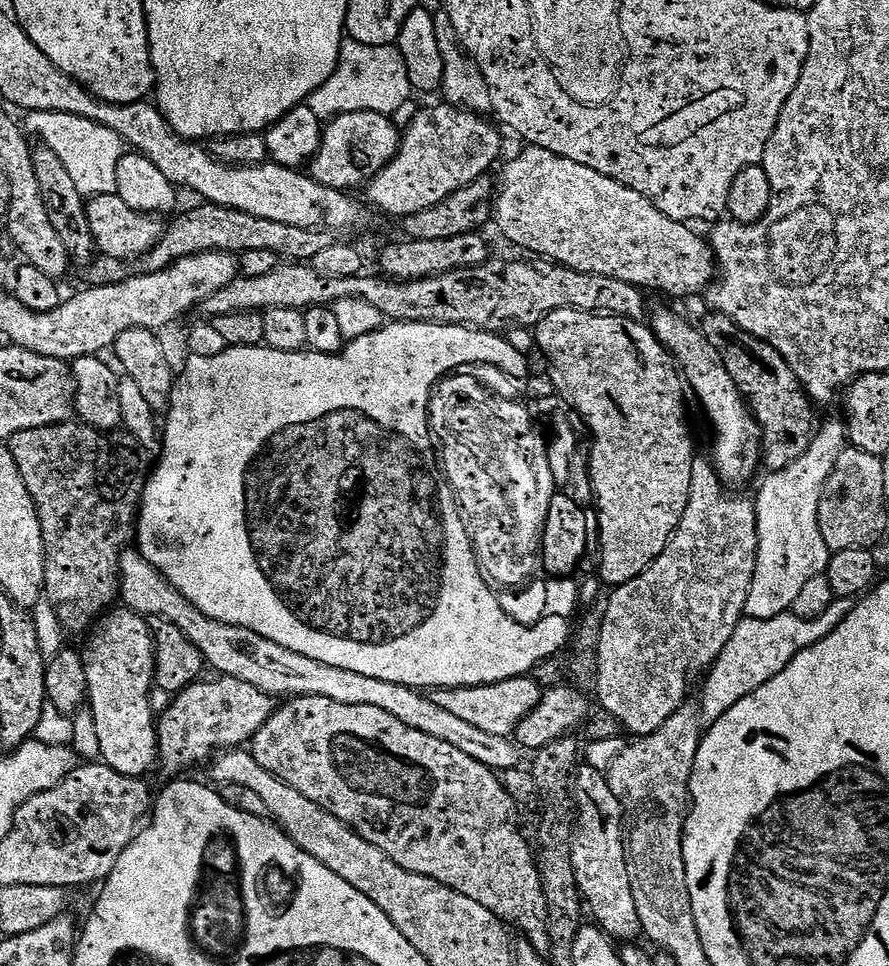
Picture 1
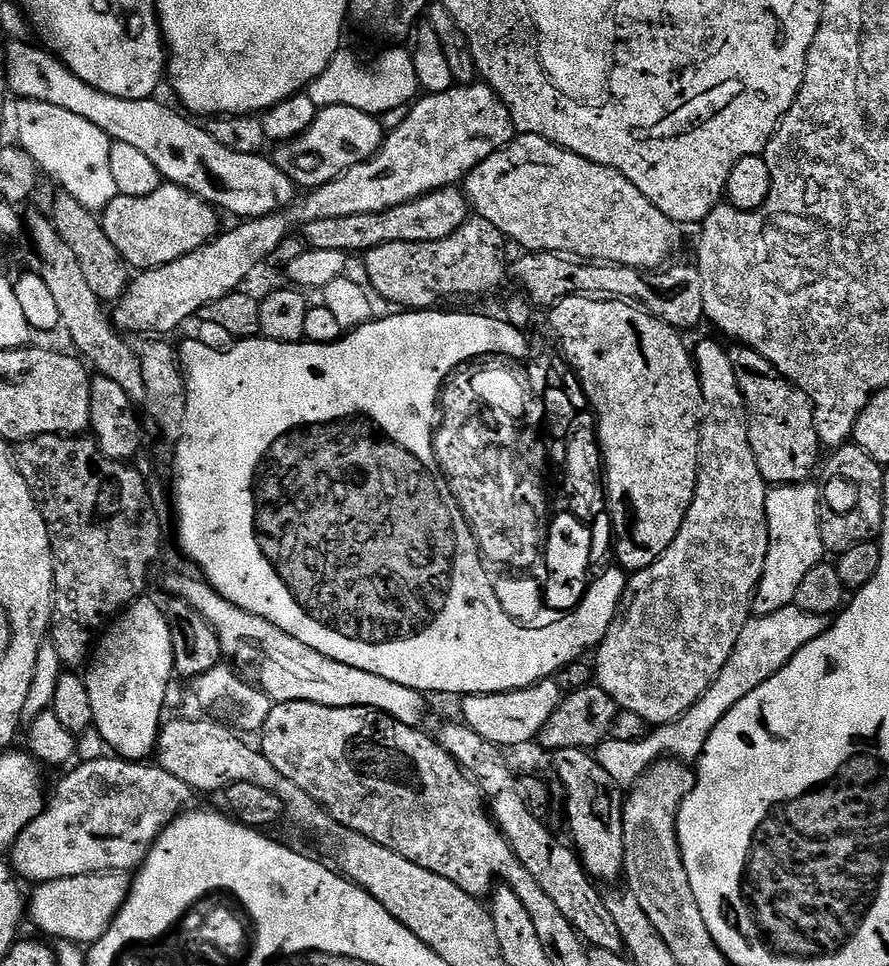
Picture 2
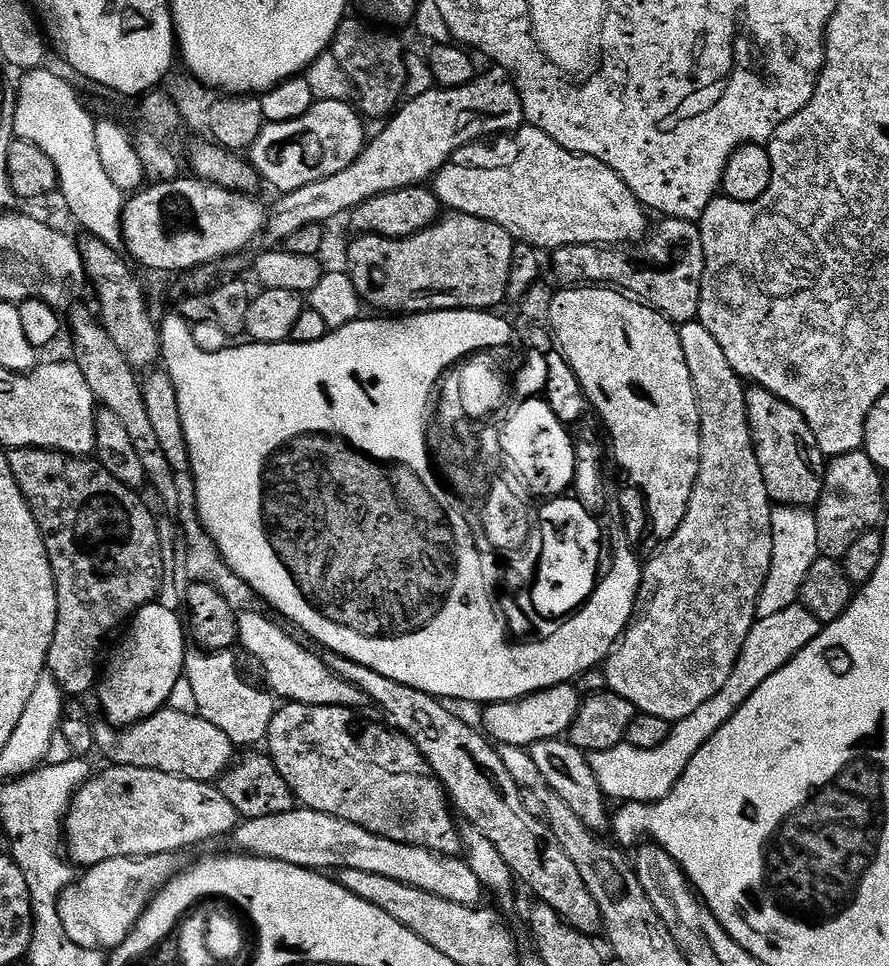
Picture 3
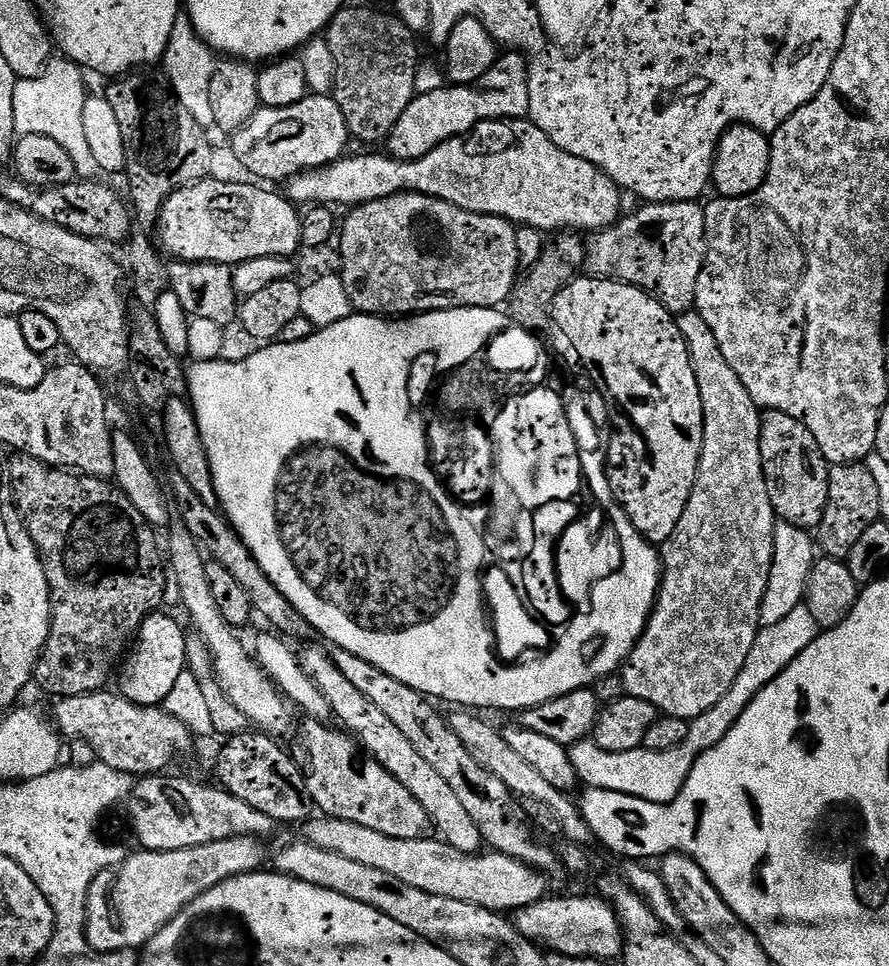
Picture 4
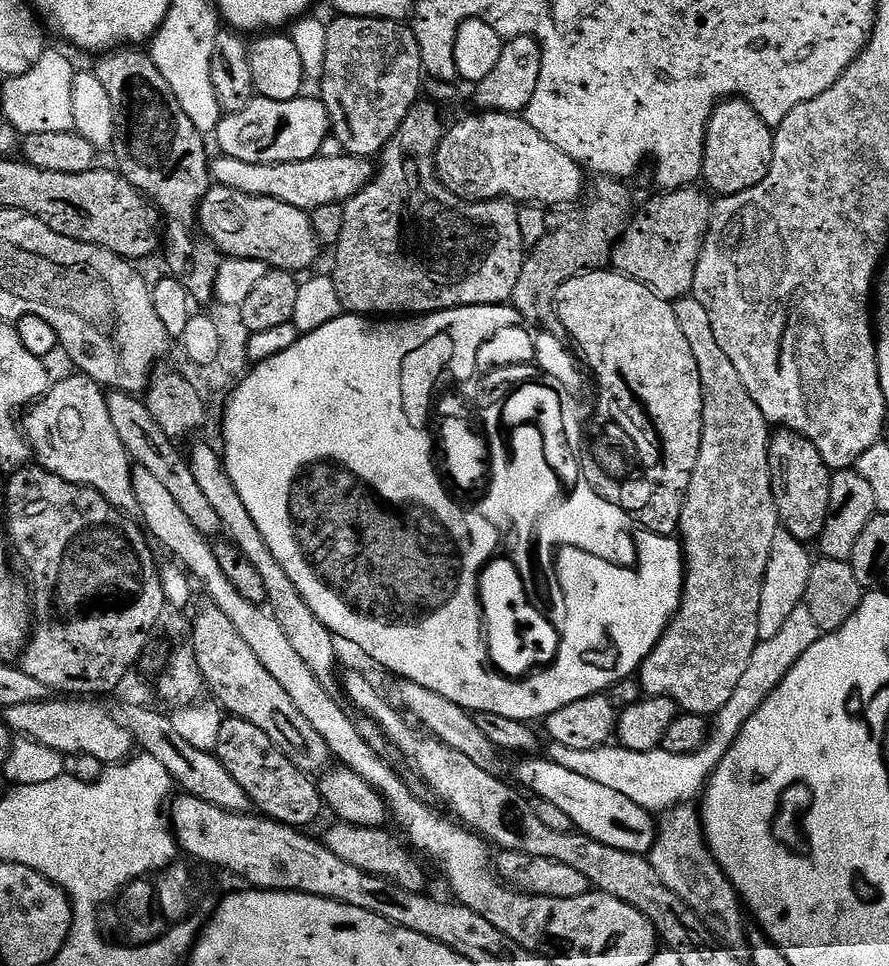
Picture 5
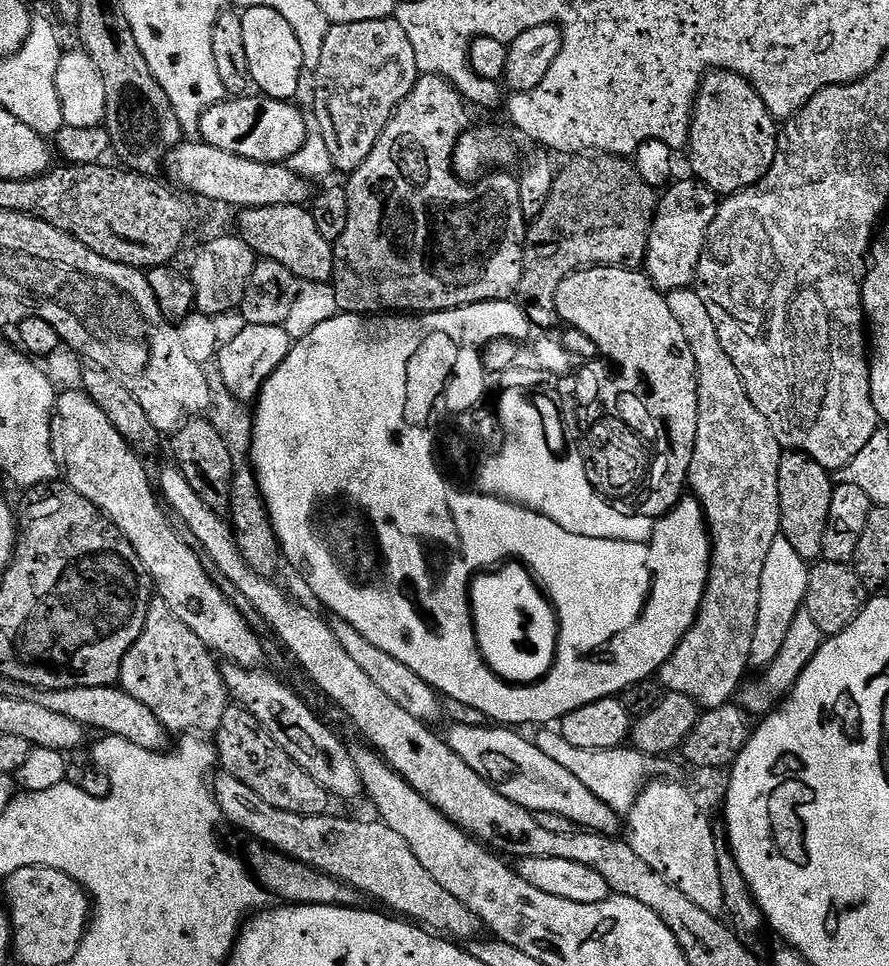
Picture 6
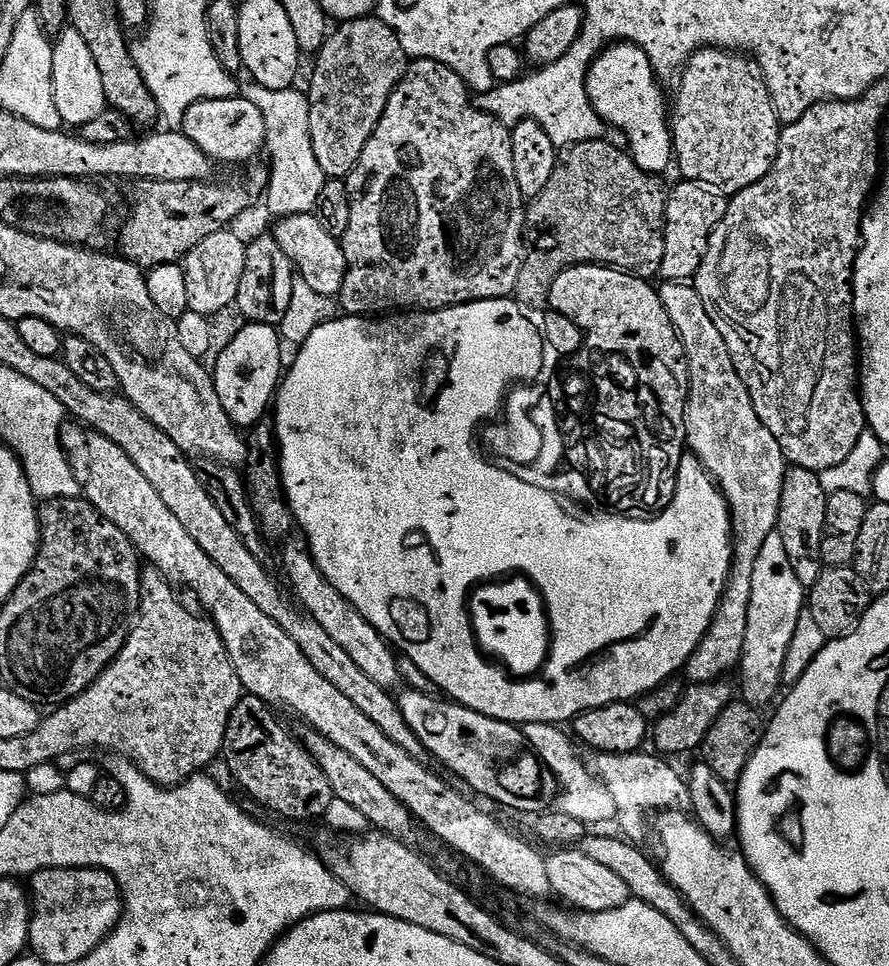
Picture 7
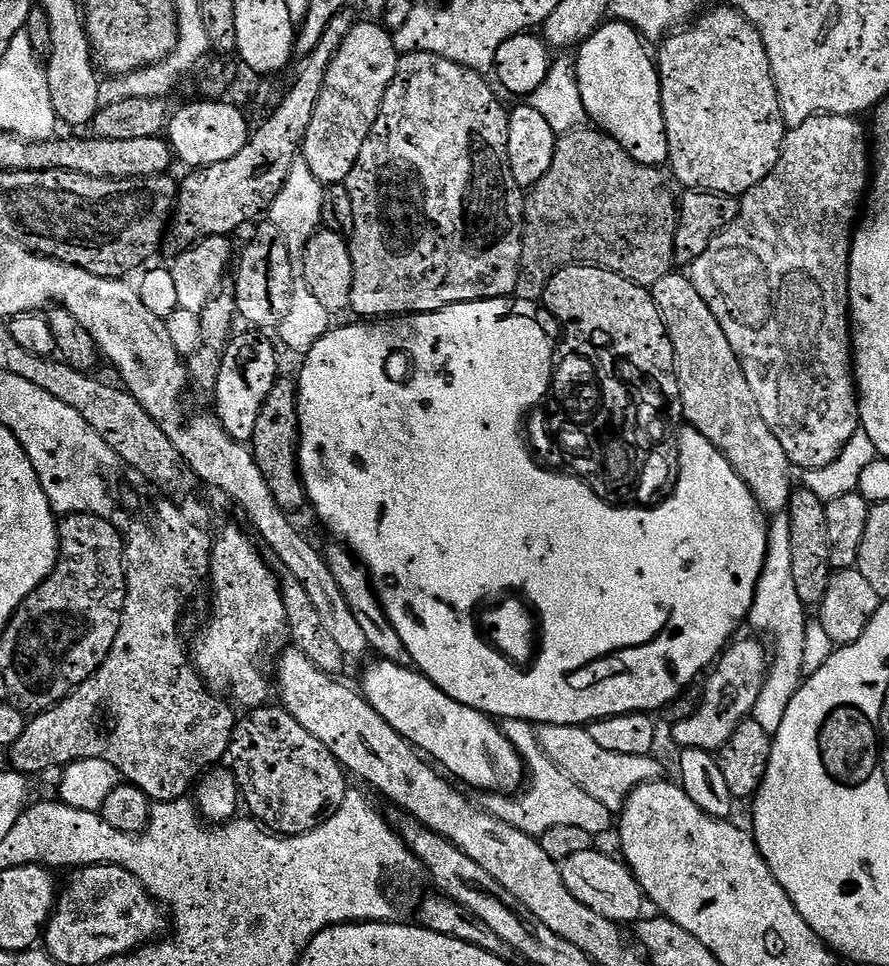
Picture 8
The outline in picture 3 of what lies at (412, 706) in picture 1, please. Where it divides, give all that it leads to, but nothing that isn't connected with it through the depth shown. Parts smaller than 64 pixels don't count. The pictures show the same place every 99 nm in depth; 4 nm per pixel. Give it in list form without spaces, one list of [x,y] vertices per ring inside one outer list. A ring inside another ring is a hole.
[[[244,610],[239,613],[238,644],[260,663],[260,668],[268,679],[267,687],[281,701],[293,704],[333,704],[353,710],[359,709],[360,703],[365,703],[366,697],[360,689],[332,673],[319,655],[315,656],[303,648],[294,637],[287,636],[274,621],[267,620],[264,615],[263,611]]]

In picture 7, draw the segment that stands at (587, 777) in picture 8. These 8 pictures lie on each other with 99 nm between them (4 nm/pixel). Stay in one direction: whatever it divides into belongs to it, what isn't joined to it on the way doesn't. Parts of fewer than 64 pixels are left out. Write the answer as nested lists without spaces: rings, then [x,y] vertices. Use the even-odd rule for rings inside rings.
[[[648,750],[628,752],[625,756],[597,752],[591,757],[593,760],[590,760],[592,775],[599,778],[606,786],[606,790],[610,790],[610,794],[614,797],[615,823],[620,824],[621,830],[619,831],[623,839],[629,842],[640,842],[640,839],[647,834],[648,808],[680,809],[686,812],[692,807],[687,779],[683,775],[680,777],[668,765],[671,763],[667,759],[649,752]]]

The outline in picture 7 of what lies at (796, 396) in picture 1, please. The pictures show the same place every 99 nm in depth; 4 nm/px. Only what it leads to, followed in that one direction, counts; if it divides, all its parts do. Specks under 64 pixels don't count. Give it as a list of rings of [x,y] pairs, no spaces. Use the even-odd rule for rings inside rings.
[[[795,466],[785,471],[782,482],[782,502],[776,526],[782,534],[782,543],[786,546],[790,566],[794,566],[794,574],[798,574],[798,582],[802,582],[806,590],[811,590],[814,582],[818,582],[826,567],[822,558],[822,538],[826,530],[828,498],[828,492],[822,488],[819,472],[811,472]]]

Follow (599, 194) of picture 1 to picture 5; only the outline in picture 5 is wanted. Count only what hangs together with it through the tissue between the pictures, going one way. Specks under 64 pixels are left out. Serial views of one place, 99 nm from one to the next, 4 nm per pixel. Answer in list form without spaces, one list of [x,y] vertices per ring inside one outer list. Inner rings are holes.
[[[481,111],[480,116],[468,116],[465,120],[460,120],[456,125],[449,127],[445,131],[444,136],[440,139],[440,144],[436,148],[436,177],[440,179],[446,186],[446,190],[450,190],[458,198],[463,200],[510,200],[517,205],[541,205],[560,204],[556,206],[568,206],[573,202],[581,199],[580,191],[584,188],[584,176],[586,172],[576,161],[571,160],[566,154],[562,154],[562,150],[558,150],[558,146],[554,146],[550,142],[546,142],[546,138],[542,138],[542,134],[538,134],[538,130],[534,130],[534,126],[530,126],[530,122],[523,115],[513,114],[511,112],[490,112]],[[223,154],[217,157],[217,160],[215,157],[211,161],[210,171],[219,187],[238,190],[247,196],[274,198],[278,202],[286,202],[286,206],[298,206],[305,210],[327,204],[344,204],[364,189],[374,175],[371,159],[347,154],[332,157],[319,155],[313,160],[285,164],[251,164]]]

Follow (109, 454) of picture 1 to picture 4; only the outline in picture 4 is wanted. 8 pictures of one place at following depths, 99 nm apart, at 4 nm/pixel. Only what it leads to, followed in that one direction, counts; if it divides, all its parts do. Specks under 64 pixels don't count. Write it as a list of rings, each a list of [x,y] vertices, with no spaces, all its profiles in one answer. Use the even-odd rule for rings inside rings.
[[[12,454],[12,457],[8,460],[8,465],[6,465],[6,471],[8,473],[8,484],[12,487],[12,498],[16,502],[16,508],[20,512],[21,516],[24,518],[24,525],[26,526],[26,530],[30,534],[30,538],[34,542],[34,546],[40,552],[40,561],[42,562],[42,566],[46,570],[46,582],[50,586],[50,602],[52,603],[52,629],[50,630],[50,638],[46,642],[46,646],[44,647],[44,653],[40,656],[40,661],[36,664],[36,675],[34,677],[35,687],[40,687],[42,691],[49,692],[52,695],[52,698],[63,698],[65,696],[85,696],[86,694],[90,694],[91,692],[99,692],[101,689],[105,687],[104,684],[108,679],[113,676],[117,671],[118,665],[121,663],[122,657],[125,655],[126,649],[124,647],[131,645],[133,643],[134,637],[139,633],[140,626],[145,620],[145,618],[151,615],[153,612],[157,611],[162,605],[163,602],[163,588],[166,586],[166,564],[162,559],[162,548],[156,545],[156,536],[154,533],[153,525],[148,524],[146,522],[146,518],[142,518],[142,514],[138,514],[138,510],[134,510],[134,505],[130,503],[130,498],[126,498],[126,494],[122,494],[122,490],[117,488],[115,483],[109,482],[108,480],[100,480],[97,476],[85,476],[79,472],[73,472],[71,470],[65,470],[63,468],[51,468],[49,464],[43,464],[38,458],[34,458],[33,456],[25,456],[23,454]]]

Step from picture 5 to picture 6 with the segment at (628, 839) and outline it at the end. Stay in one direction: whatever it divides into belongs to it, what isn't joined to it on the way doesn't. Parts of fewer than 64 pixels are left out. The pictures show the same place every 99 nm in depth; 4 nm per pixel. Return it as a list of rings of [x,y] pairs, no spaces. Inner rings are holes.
[[[453,724],[446,732],[448,745],[489,784],[494,786],[502,794],[502,798],[510,798],[510,802],[518,802],[533,814],[537,812],[549,812],[550,814],[562,814],[562,818],[570,818],[577,829],[589,832],[602,832],[616,834],[621,831],[621,817],[606,802],[602,802],[566,766],[558,766],[554,758],[550,758],[548,752],[538,750],[538,746],[528,737],[519,736],[519,731],[508,726],[485,726],[483,728],[471,728]]]

